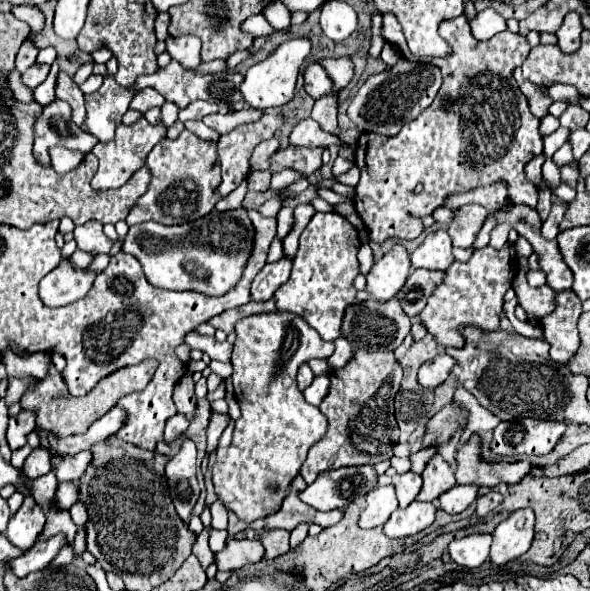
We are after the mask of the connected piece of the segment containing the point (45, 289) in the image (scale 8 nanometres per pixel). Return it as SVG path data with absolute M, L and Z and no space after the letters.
M61 258L59 266L53 268L39 286L41 300L49 304L49 308L67 306L75 300L81 300L91 290L97 272L79 270L73 266L71 258Z

